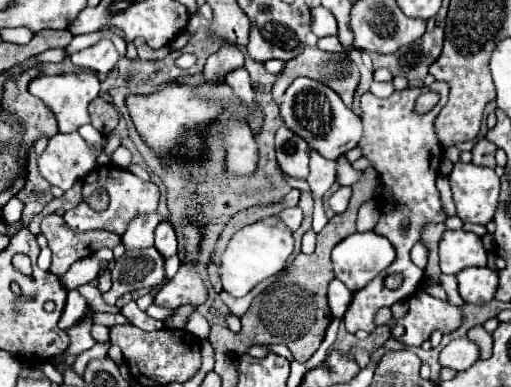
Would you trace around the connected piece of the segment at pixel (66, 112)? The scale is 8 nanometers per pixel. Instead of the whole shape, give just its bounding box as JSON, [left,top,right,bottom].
[29,72,99,132]

